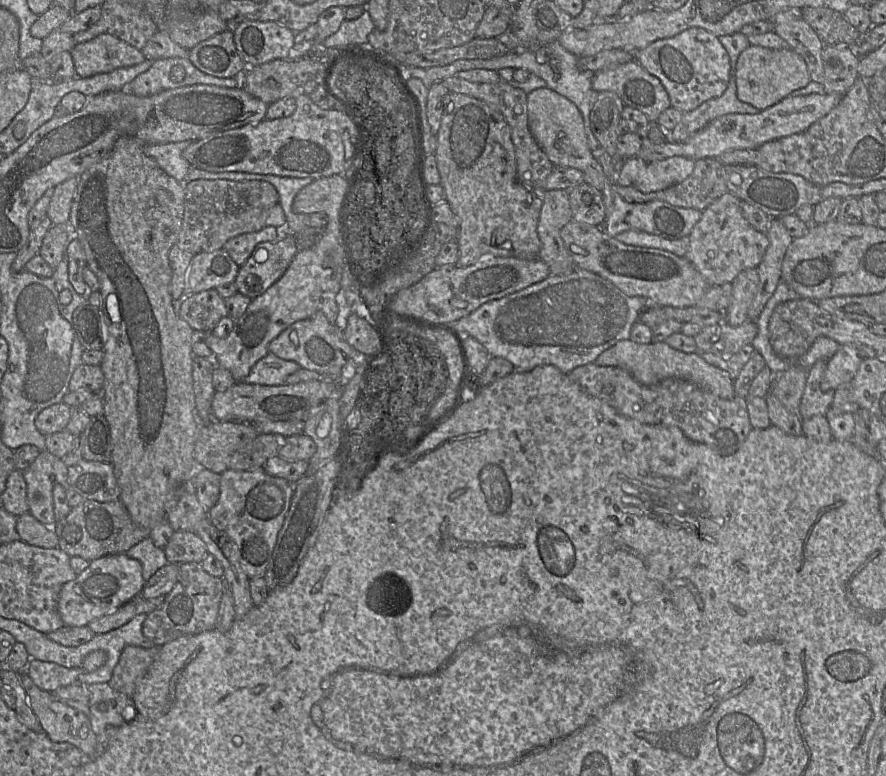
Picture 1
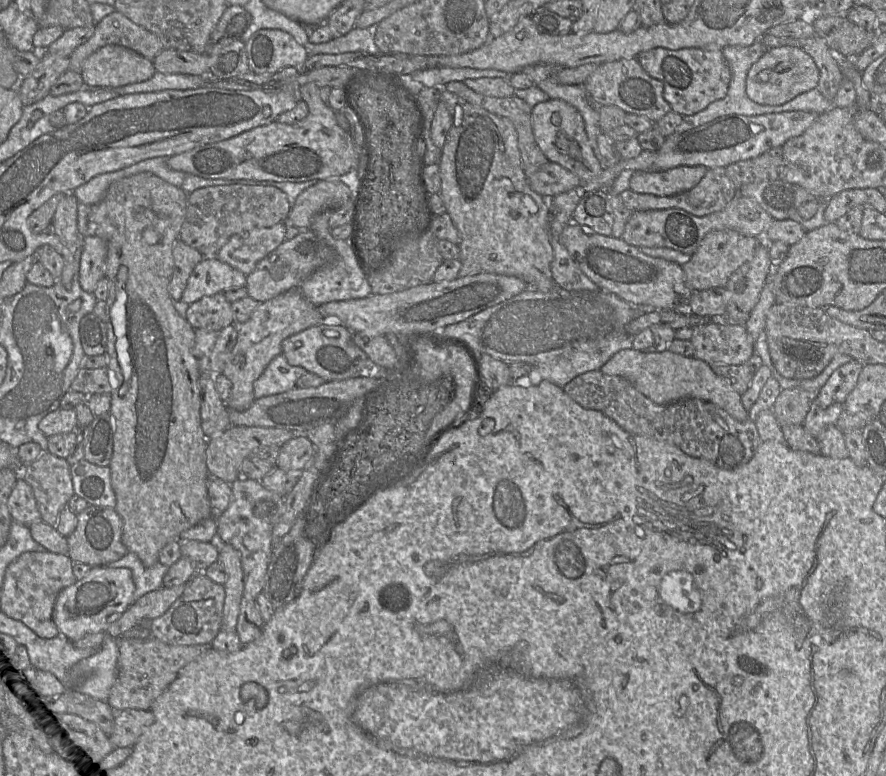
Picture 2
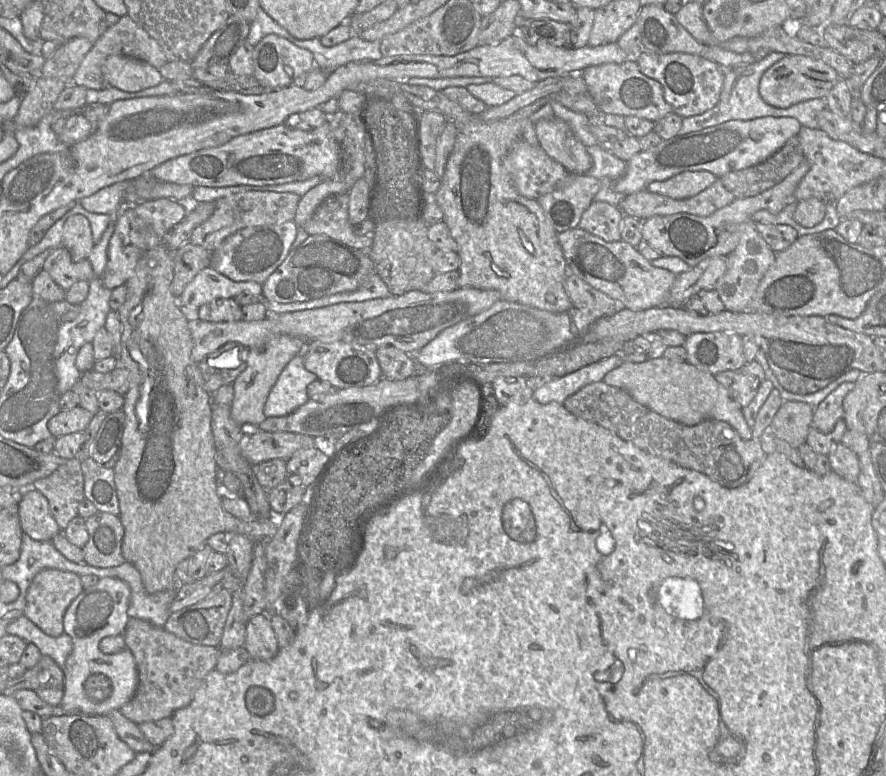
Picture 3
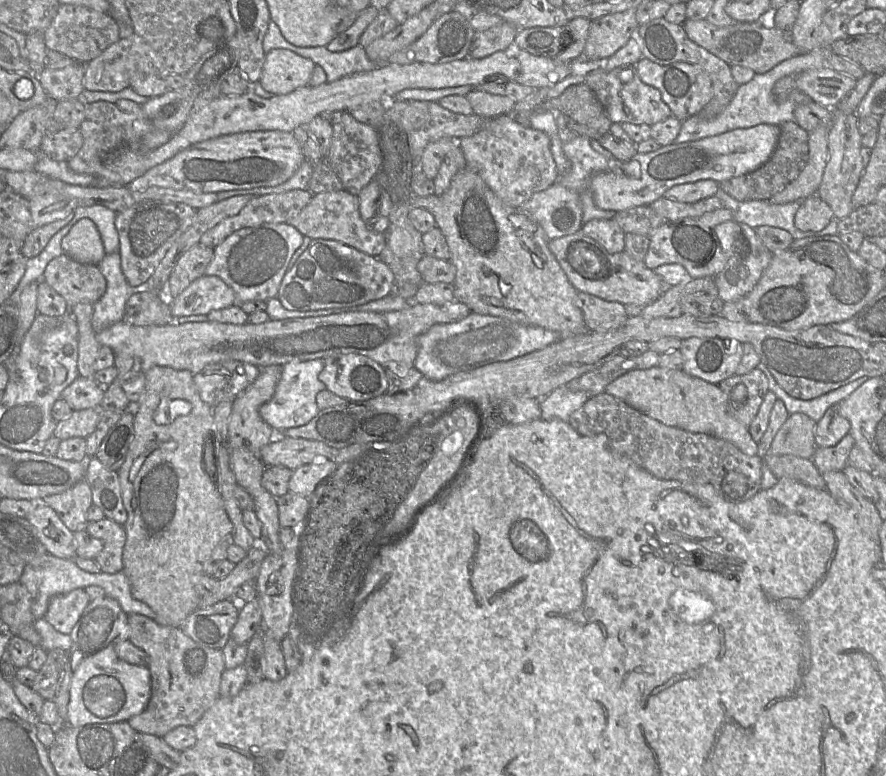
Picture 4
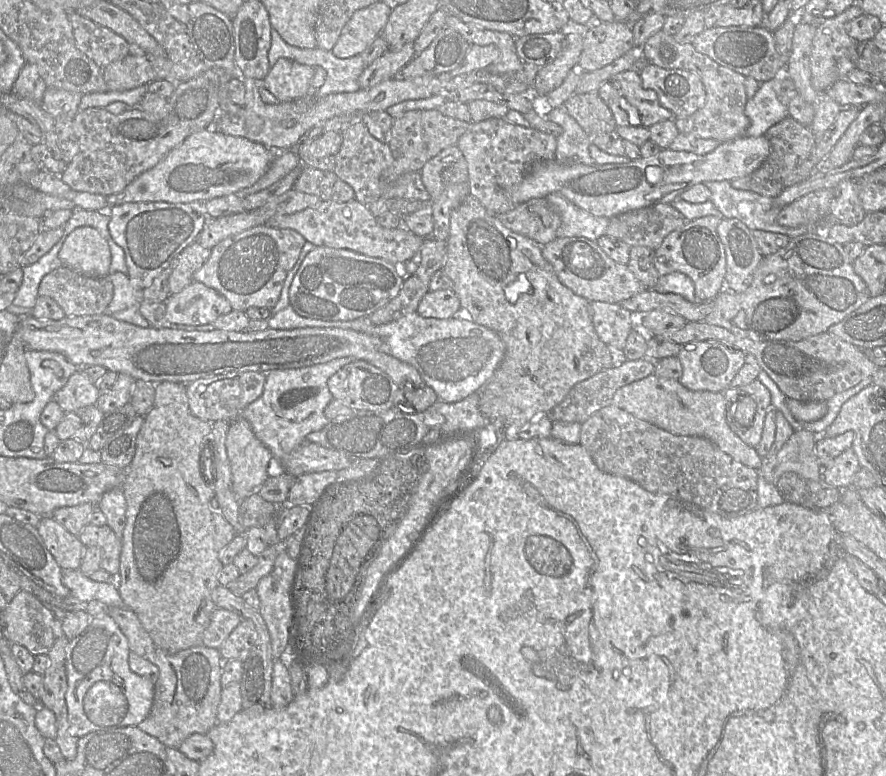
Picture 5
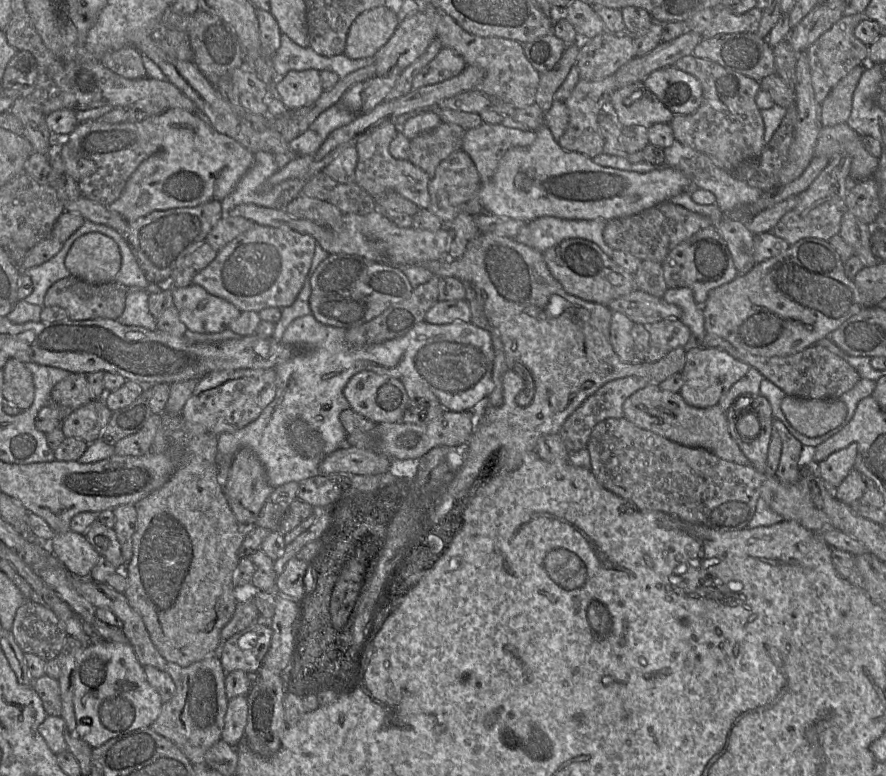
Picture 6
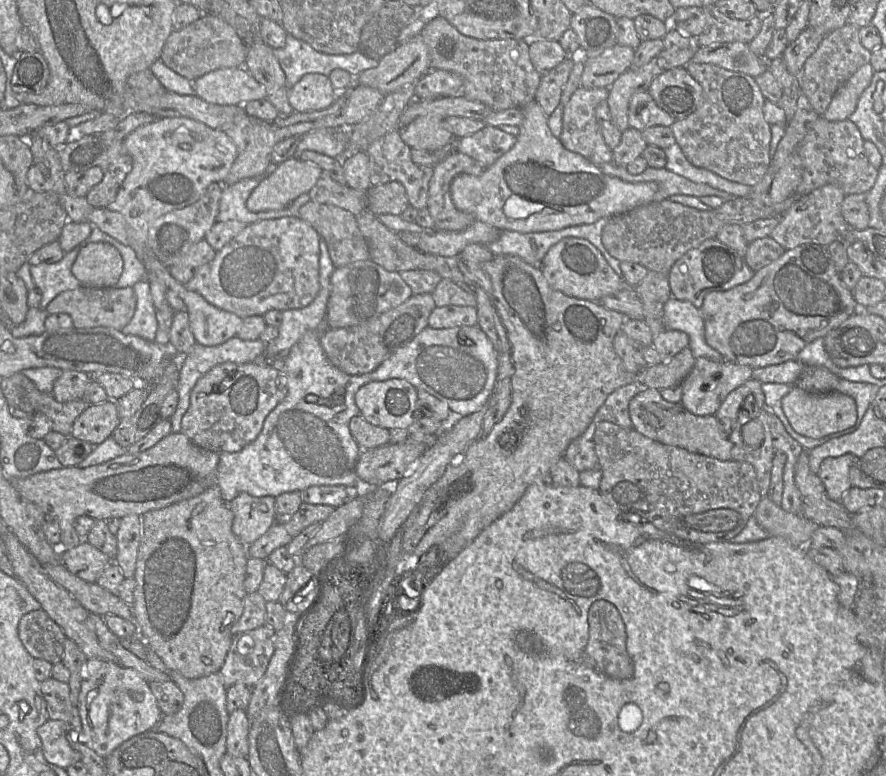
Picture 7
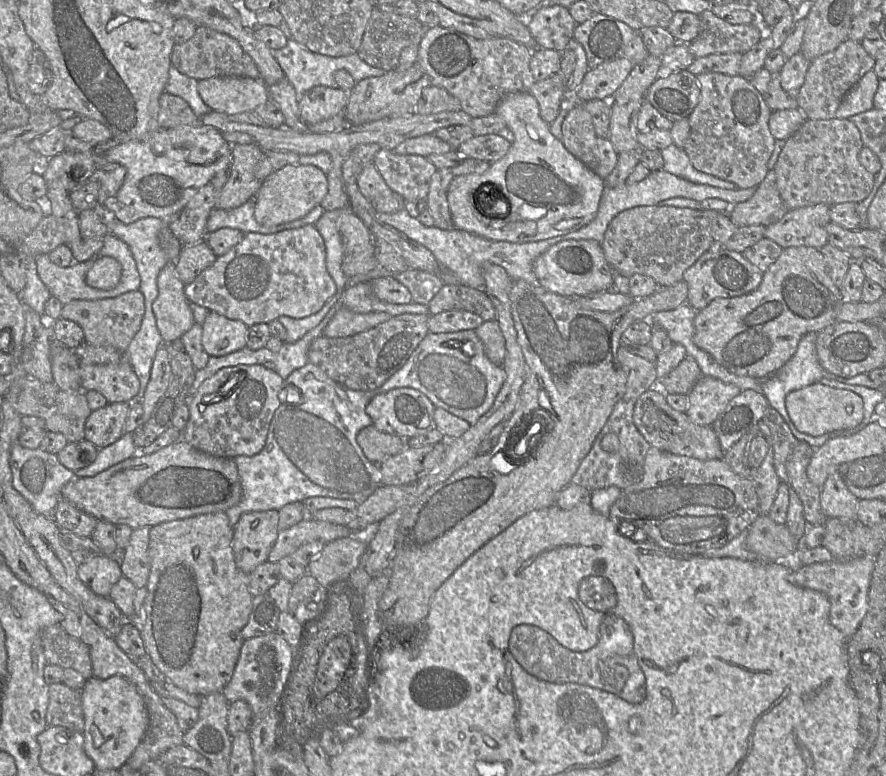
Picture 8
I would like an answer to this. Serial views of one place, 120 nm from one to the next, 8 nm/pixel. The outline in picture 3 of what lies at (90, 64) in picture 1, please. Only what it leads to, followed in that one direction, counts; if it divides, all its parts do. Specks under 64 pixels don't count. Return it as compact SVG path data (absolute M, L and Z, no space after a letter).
M120 55L108 57L102 73L108 86L125 92L138 92L164 80L159 70L147 62Z

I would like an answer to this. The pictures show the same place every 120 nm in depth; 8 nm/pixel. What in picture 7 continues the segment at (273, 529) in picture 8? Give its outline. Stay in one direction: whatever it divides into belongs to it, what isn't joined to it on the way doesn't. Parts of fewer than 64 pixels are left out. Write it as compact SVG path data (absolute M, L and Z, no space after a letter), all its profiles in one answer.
M246 492L229 502L233 512L232 530L248 547L259 539L276 521L275 497L254 497Z

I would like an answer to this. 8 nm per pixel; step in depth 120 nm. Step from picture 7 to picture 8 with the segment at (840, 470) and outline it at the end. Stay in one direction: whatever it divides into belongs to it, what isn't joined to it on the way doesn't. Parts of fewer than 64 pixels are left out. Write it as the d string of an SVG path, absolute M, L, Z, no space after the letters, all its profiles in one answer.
M838 473L830 474L821 488L821 507L827 518L858 520L859 499L846 487Z

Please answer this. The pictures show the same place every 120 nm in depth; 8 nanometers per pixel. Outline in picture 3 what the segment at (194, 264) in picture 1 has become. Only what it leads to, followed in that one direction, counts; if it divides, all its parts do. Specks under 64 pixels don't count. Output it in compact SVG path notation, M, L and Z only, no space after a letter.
M208 266L185 286L177 301L187 307L199 308L216 299L234 299L241 292L250 292L261 297L262 285L254 281L233 281Z

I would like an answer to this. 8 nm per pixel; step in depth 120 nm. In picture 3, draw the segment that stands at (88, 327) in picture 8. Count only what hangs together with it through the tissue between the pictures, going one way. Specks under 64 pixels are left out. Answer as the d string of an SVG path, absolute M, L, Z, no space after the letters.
M64 247L51 250L43 263L42 269L65 292L75 283L79 281L90 283L95 277L93 268L88 260L73 261Z

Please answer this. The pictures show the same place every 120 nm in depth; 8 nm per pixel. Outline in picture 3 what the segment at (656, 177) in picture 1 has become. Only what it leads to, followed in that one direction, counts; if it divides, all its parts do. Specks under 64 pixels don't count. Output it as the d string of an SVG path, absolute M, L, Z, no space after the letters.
M708 171L681 172L663 181L650 182L645 190L672 199L693 197L711 186L717 177Z

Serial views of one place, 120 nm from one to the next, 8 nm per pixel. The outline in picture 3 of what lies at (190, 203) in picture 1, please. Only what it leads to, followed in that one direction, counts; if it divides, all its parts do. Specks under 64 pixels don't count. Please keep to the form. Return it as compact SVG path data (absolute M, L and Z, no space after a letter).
M247 191L230 194L215 201L213 214L196 227L189 241L213 253L219 245L238 230L260 225L293 221L301 196L291 192Z

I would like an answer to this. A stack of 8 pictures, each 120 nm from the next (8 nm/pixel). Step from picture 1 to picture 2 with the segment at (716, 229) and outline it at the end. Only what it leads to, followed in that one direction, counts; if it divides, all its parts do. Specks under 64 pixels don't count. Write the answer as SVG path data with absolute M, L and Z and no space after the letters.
M735 230L713 231L701 241L689 261L682 265L685 283L692 291L723 287L730 276L754 255L761 238L743 235Z

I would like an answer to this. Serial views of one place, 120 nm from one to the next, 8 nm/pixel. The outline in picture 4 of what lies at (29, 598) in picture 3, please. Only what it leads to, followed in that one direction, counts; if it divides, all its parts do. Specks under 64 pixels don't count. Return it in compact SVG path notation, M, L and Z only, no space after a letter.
M77 588L63 595L53 597L44 619L58 632L69 635L89 603L84 589Z

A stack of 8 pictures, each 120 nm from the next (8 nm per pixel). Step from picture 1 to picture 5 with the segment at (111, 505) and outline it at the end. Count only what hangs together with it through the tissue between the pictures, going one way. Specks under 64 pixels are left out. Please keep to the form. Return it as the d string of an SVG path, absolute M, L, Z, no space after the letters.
M89 523L78 535L85 547L96 546L101 552L101 568L117 577L120 571L122 540L108 526Z

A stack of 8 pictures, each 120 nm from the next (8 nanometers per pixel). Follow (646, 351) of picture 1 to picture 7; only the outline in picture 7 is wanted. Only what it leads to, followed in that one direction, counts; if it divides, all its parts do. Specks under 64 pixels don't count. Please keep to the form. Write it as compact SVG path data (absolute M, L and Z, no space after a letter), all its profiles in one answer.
M643 387L643 390L630 400L629 414L634 429L652 440L721 461L732 460L733 445L715 415L694 415L682 403L666 401L658 389Z

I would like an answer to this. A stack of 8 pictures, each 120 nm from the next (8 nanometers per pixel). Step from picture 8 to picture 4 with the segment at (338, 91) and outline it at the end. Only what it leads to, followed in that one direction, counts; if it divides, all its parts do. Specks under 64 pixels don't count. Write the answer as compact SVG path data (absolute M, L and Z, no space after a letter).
M272 49L265 55L259 83L273 95L288 94L308 85L315 65L291 50Z

